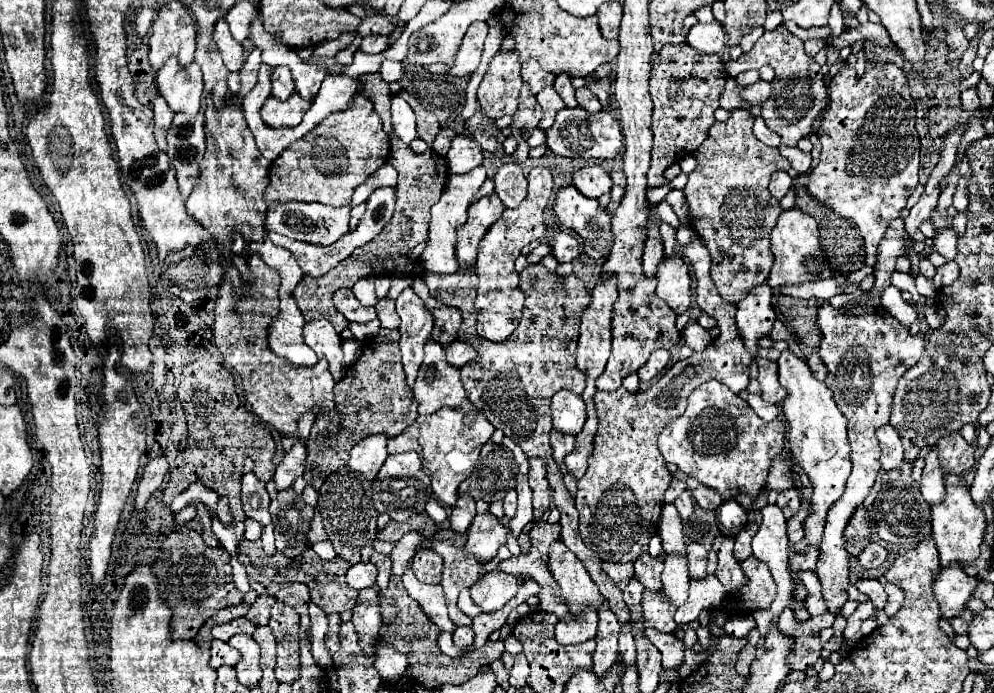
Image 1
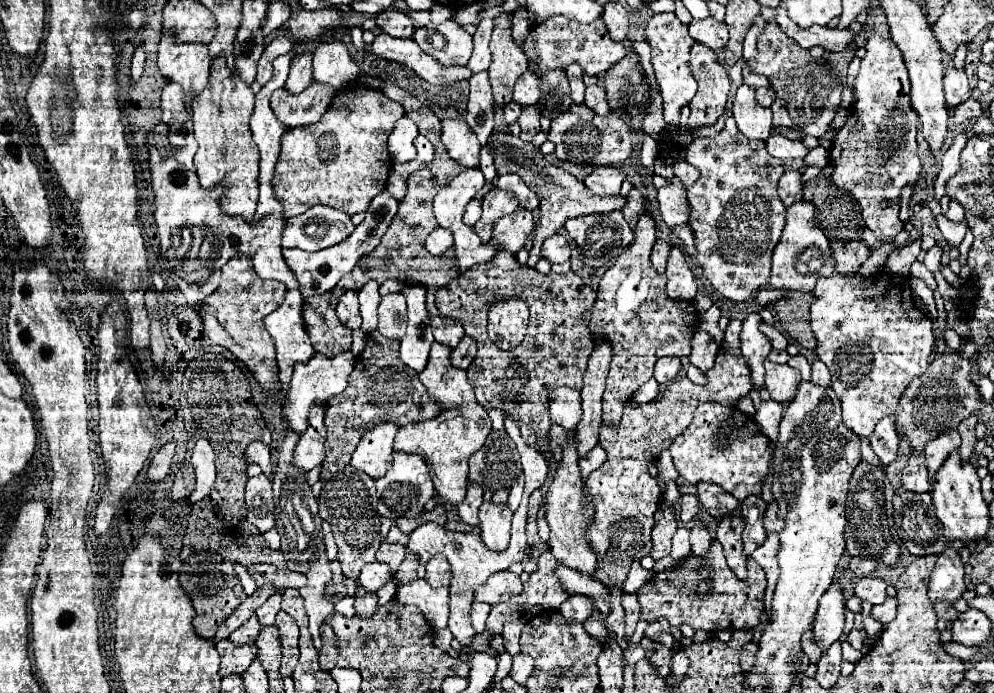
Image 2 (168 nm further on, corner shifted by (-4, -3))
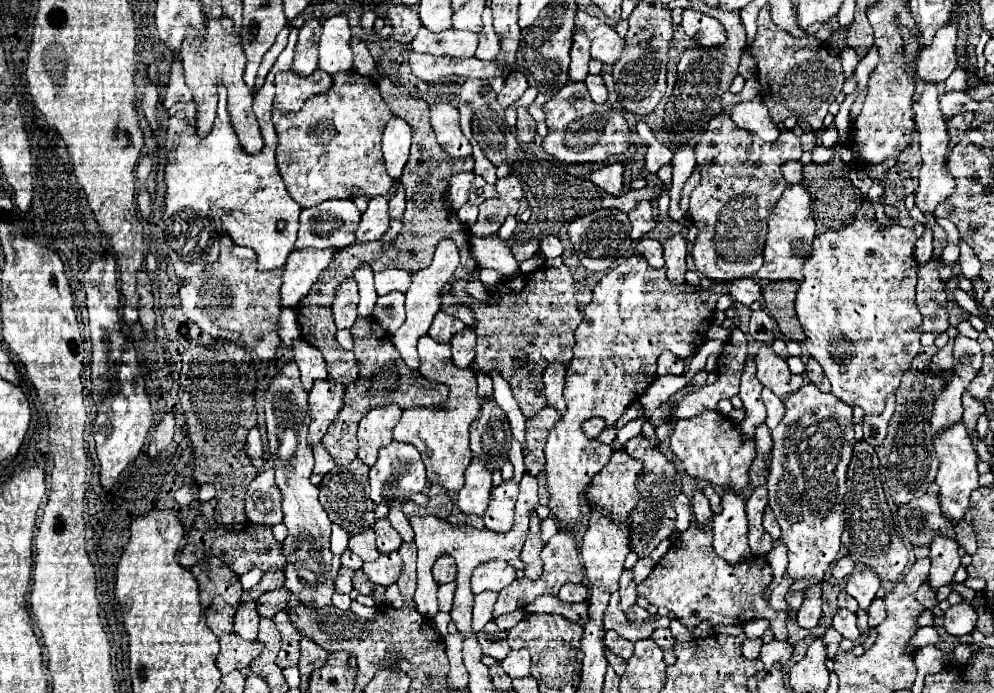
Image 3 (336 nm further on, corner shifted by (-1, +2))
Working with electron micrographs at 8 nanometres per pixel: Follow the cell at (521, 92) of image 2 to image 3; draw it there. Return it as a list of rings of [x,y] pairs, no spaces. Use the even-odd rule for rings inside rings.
[[[514,70],[514,72],[506,78],[506,84],[504,84],[504,88],[502,88],[500,96],[498,96],[498,104],[504,106],[504,108],[508,108],[508,106],[514,104],[526,90],[528,90],[528,82],[526,82],[524,74],[518,72],[518,70]]]

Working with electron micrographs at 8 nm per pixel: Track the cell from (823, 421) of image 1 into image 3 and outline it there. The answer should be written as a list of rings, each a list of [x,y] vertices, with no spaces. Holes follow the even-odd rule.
[[[804,384],[800,390],[786,398],[786,414],[782,422],[772,430],[772,452],[770,468],[766,478],[768,506],[772,508],[782,534],[780,542],[788,548],[788,576],[792,580],[818,578],[822,580],[830,564],[836,560],[840,550],[840,534],[844,530],[844,494],[846,494],[846,470],[854,450],[854,428],[852,408],[834,394],[824,394],[816,384]]]

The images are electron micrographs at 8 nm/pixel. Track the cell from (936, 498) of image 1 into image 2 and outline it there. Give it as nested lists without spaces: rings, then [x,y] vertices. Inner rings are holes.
[[[949,429],[945,431],[943,435],[931,439],[927,445],[925,445],[925,455],[927,455],[927,469],[929,469],[929,477],[935,475],[937,467],[943,465],[943,459],[949,455],[949,451],[957,449],[961,443],[961,437],[959,437],[959,431],[957,429]]]

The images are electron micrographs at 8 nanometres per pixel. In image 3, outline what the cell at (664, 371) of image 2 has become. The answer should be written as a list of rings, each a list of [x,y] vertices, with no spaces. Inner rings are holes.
[[[662,352],[658,358],[658,376],[666,374],[684,374],[684,360],[676,358],[672,352]]]

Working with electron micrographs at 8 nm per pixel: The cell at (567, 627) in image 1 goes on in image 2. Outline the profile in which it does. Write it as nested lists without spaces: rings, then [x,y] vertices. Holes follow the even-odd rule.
[[[573,595],[573,597],[569,597],[569,599],[559,607],[559,611],[563,613],[563,617],[565,617],[567,621],[579,621],[579,623],[583,623],[583,621],[587,621],[587,619],[591,617],[591,613],[593,613],[593,603],[591,603],[591,599],[585,597],[585,595]]]

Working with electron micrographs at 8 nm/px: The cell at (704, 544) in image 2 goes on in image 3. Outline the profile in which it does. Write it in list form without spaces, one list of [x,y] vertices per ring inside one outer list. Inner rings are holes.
[[[696,490],[692,496],[692,512],[694,512],[694,520],[696,520],[696,524],[700,524],[700,528],[710,524],[710,520],[712,520],[710,504],[700,490]]]

